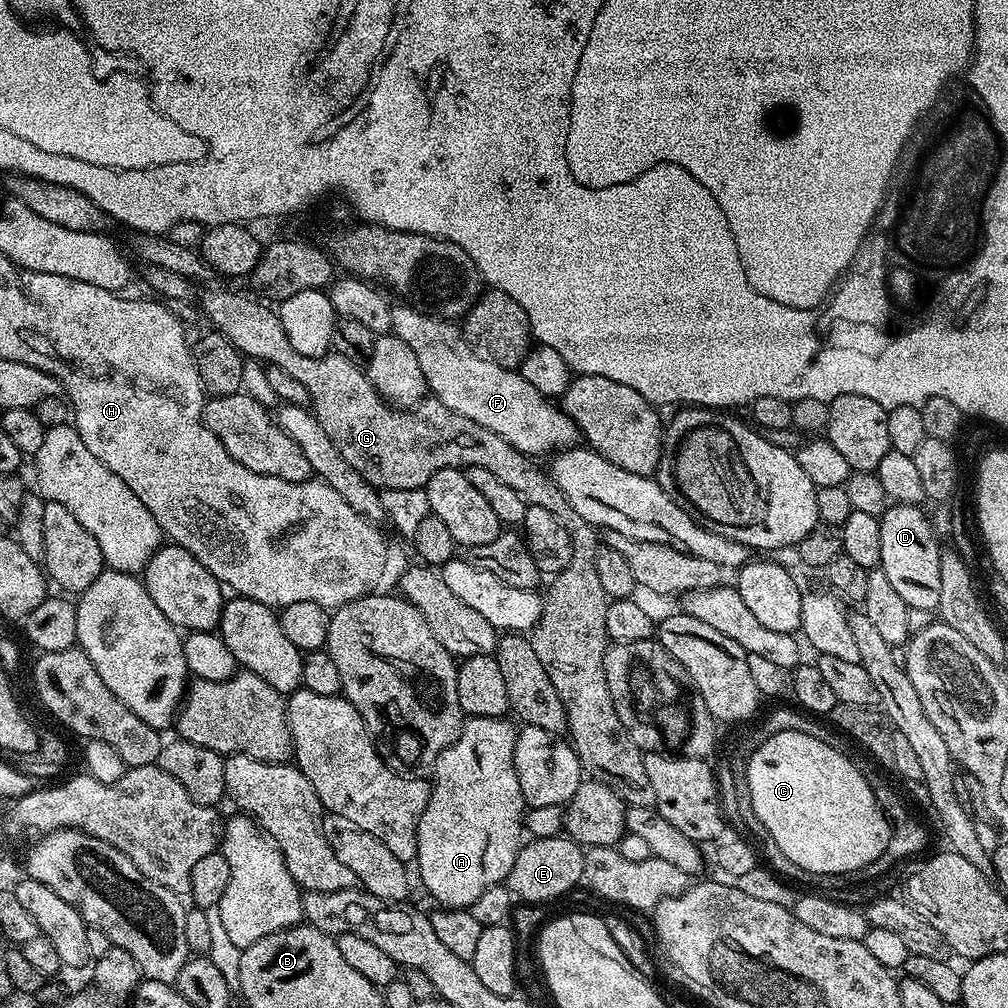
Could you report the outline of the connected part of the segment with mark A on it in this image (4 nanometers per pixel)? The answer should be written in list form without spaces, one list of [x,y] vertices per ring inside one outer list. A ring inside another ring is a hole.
[[[474,716],[464,721],[464,727],[460,729],[460,736],[447,748],[446,751],[439,753],[436,760],[436,784],[431,785],[432,796],[428,799],[426,810],[418,822],[418,846],[416,847],[415,863],[422,874],[422,882],[426,886],[428,896],[436,899],[435,902],[441,908],[466,908],[474,902],[490,886],[503,884],[508,879],[510,870],[514,866],[514,858],[520,853],[522,839],[522,821],[526,811],[526,805],[522,798],[522,790],[518,786],[518,774],[514,770],[514,746],[516,745],[516,734],[518,728],[511,719],[495,716],[494,718],[482,718]]]

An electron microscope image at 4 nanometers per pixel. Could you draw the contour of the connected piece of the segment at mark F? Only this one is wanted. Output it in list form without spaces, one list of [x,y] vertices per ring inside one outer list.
[[[396,306],[392,310],[391,335],[402,338],[402,342],[406,342],[410,350],[414,350],[419,364],[422,365],[428,391],[442,402],[442,406],[470,418],[470,422],[478,422],[478,426],[486,426],[486,430],[494,430],[498,438],[506,438],[506,442],[510,442],[510,446],[514,446],[518,451],[533,458],[540,458],[543,452],[552,454],[557,450],[575,448],[581,443],[580,429],[567,416],[563,407],[556,405],[555,408],[552,405],[555,403],[550,402],[549,397],[538,394],[538,390],[534,390],[534,386],[530,386],[530,382],[526,382],[526,378],[522,378],[519,371],[498,366],[498,362],[489,360],[473,348],[453,321],[428,316],[411,306]]]

